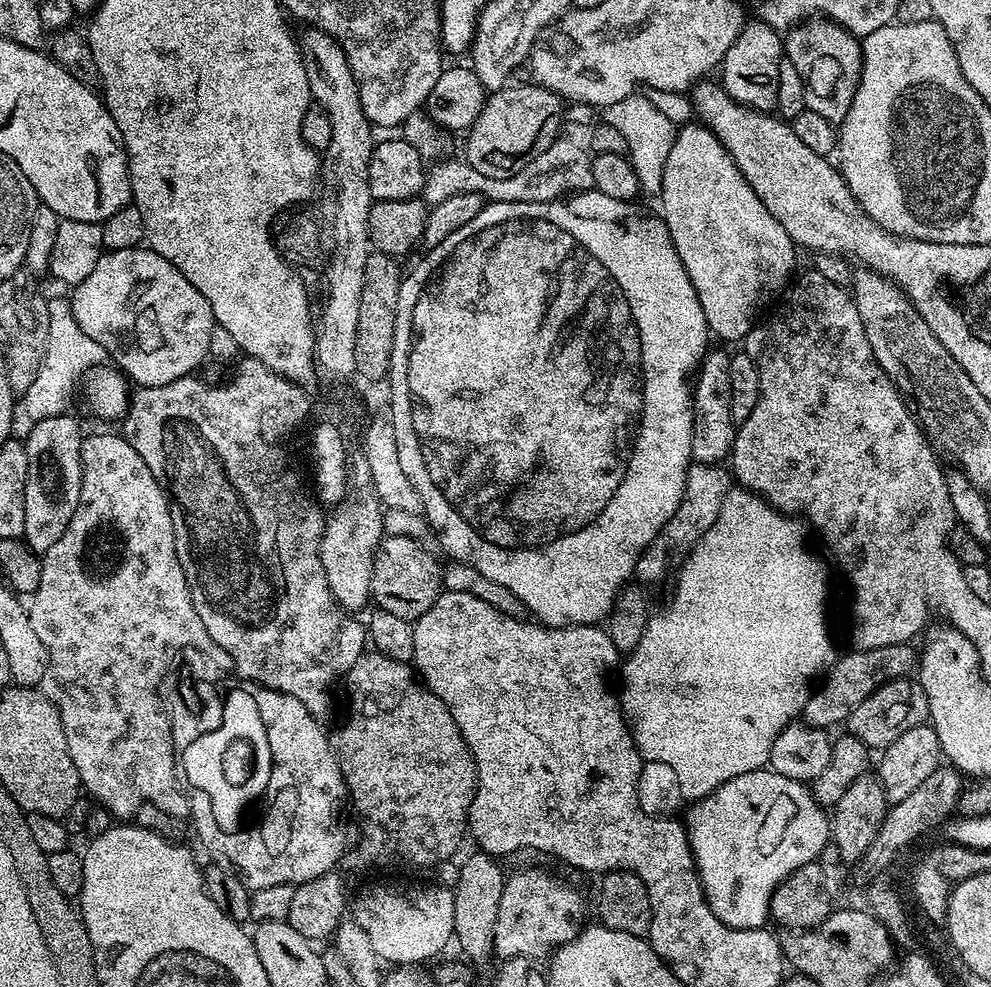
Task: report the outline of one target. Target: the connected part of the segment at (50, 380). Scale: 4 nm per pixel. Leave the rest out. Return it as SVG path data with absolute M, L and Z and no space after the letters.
M60 296L51 297L47 301L49 310L49 332L46 334L46 350L42 357L42 364L35 375L34 382L13 403L12 406L12 436L17 438L27 437L33 424L42 422L51 416L61 415L65 411L64 403L68 400L68 391L77 387L78 381L84 373L91 368L103 365L106 360L104 347L82 326L78 326L78 318L74 318L71 299Z

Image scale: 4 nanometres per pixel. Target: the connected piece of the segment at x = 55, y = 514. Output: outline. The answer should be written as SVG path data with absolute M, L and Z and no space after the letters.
M30 442L25 443L25 450L29 456L29 472L25 486L25 530L22 538L28 543L29 549L33 553L36 551L36 554L43 554L46 550L50 550L50 546L54 546L54 542L58 542L58 538L62 538L62 534L66 534L66 526L70 526L70 518L74 518L74 510L80 501L80 455L76 452L68 454L68 450L64 446L33 446Z

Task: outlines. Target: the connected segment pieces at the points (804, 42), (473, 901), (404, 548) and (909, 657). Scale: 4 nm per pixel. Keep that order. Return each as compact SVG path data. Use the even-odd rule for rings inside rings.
M816 18L797 23L784 40L786 58L802 74L806 90L806 109L822 114L834 125L841 125L860 84L862 44L857 37L831 18Z
M473 851L473 856L458 868L454 880L454 944L460 947L460 952L469 965L484 964L493 959L496 946L496 919L498 906L502 898L506 872L500 869L501 861L486 852Z
M385 535L372 554L371 603L376 608L390 610L398 618L416 621L439 598L442 591L442 564L424 549L418 540Z
M911 643L891 644L890 646L874 646L874 650L862 650L856 648L839 657L827 669L823 677L824 685L809 695L804 704L802 713L803 723L810 728L822 728L832 730L835 724L843 725L848 715L855 710L874 690L878 690L886 682L902 680L909 675L908 672L917 667L918 652L912 649ZM844 656L844 657L843 657ZM828 676L828 677L827 677ZM817 691L817 692L816 692Z

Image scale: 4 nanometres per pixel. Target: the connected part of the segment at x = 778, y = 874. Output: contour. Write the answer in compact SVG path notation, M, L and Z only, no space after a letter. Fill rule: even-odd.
M762 767L757 772L738 774L738 778L730 778L722 786L718 786L701 800L695 801L688 812L686 829L688 844L692 848L692 856L696 860L696 871L700 873L700 885L704 887L704 897L708 900L710 910L723 924L731 928L763 928L769 923L770 913L768 907L772 901L772 895L776 893L776 887L780 885L794 870L798 870L804 864L818 861L820 851L830 841L830 816L825 809L821 808L813 798L807 783L795 780L794 778L782 778L782 774Z

